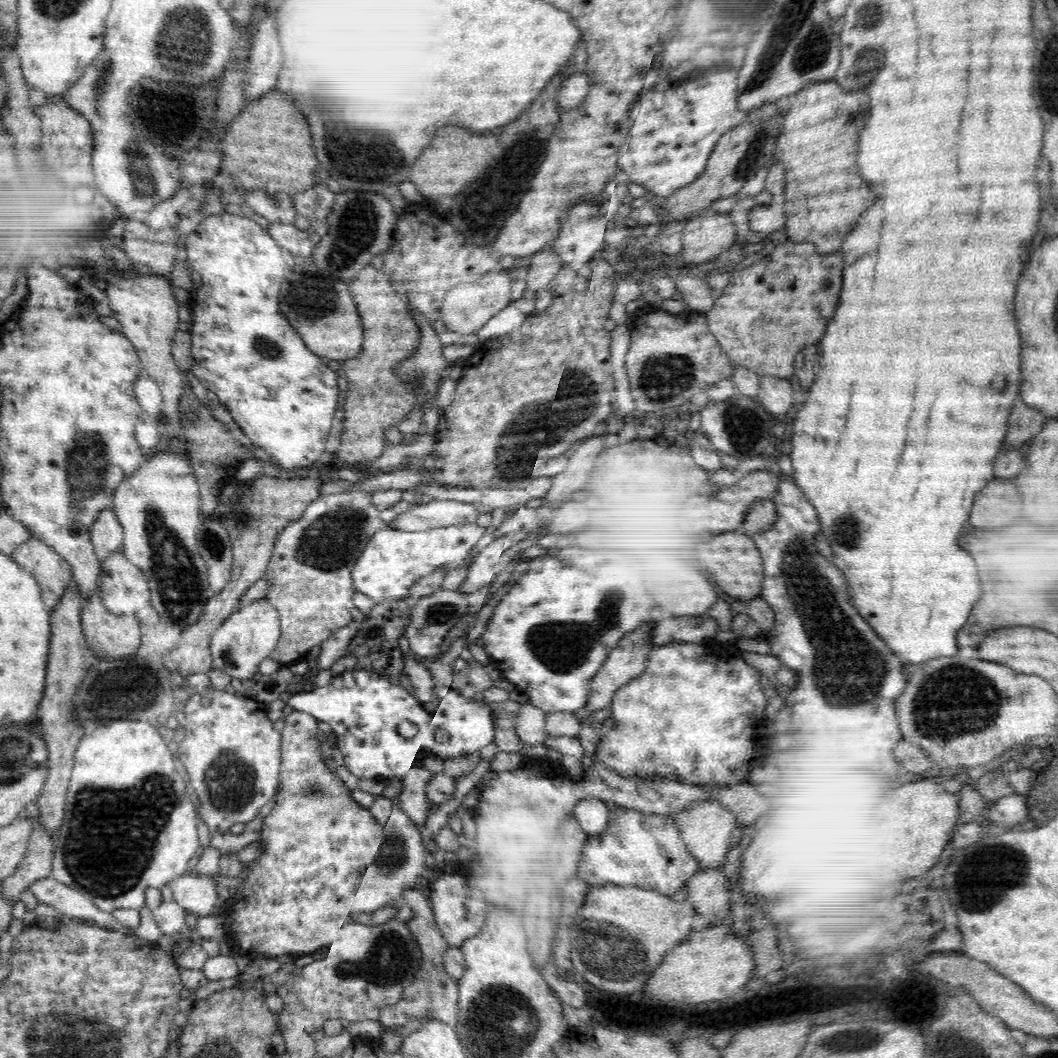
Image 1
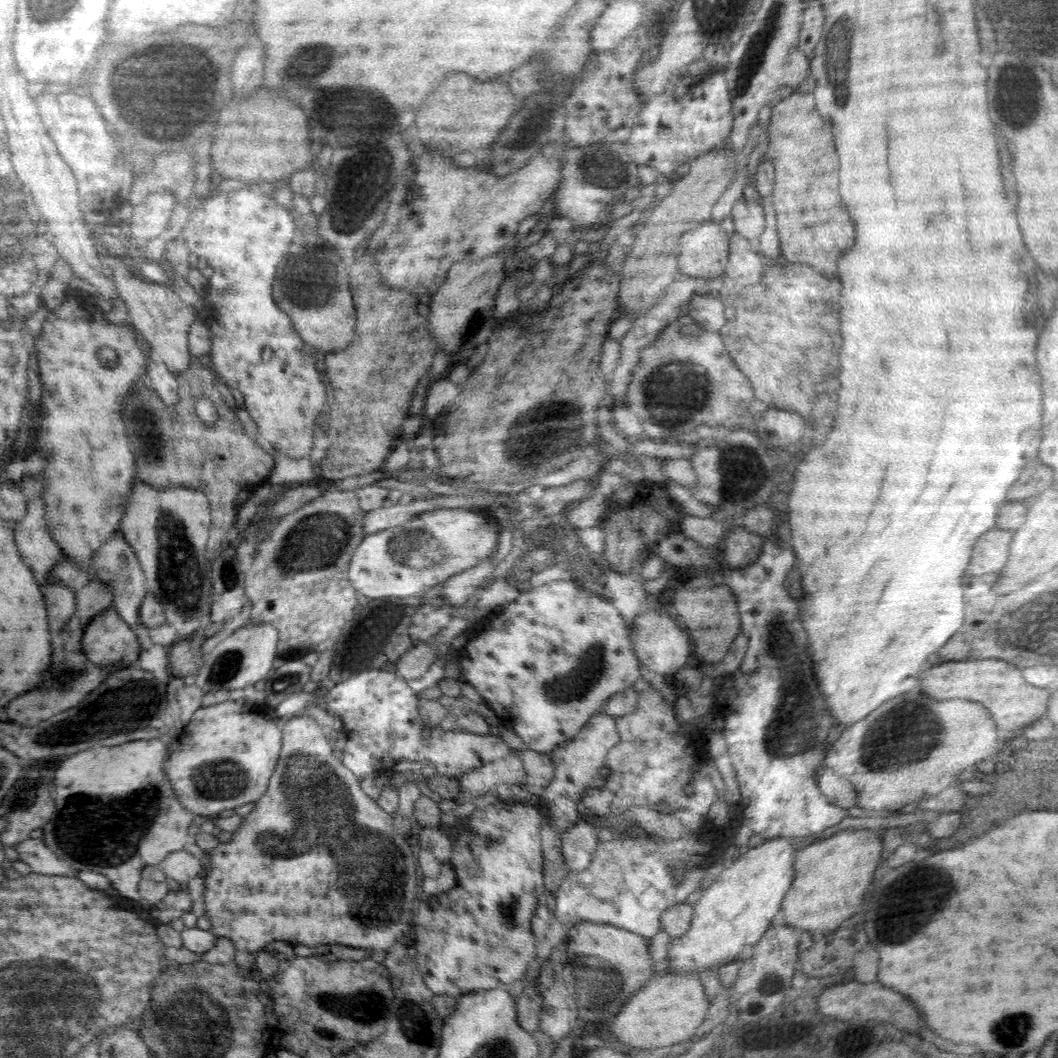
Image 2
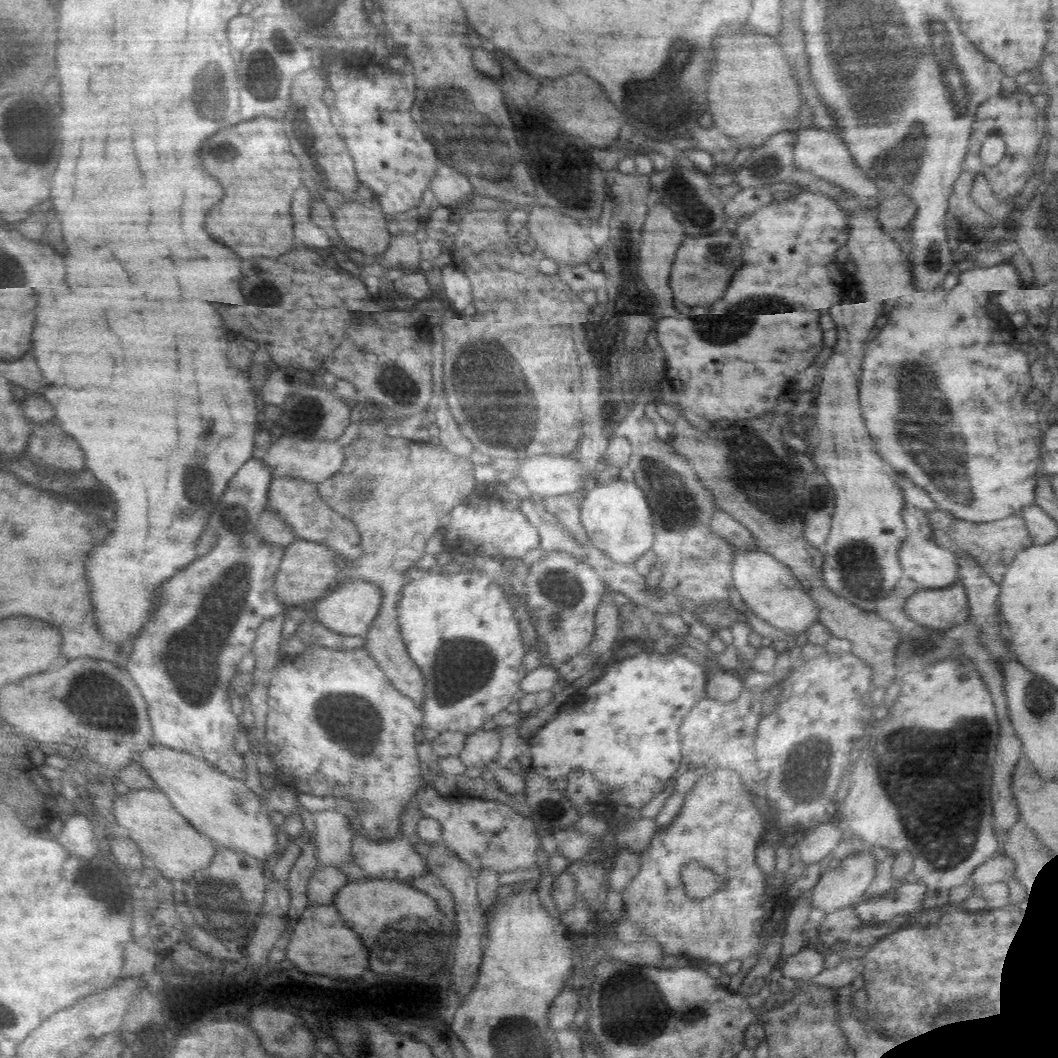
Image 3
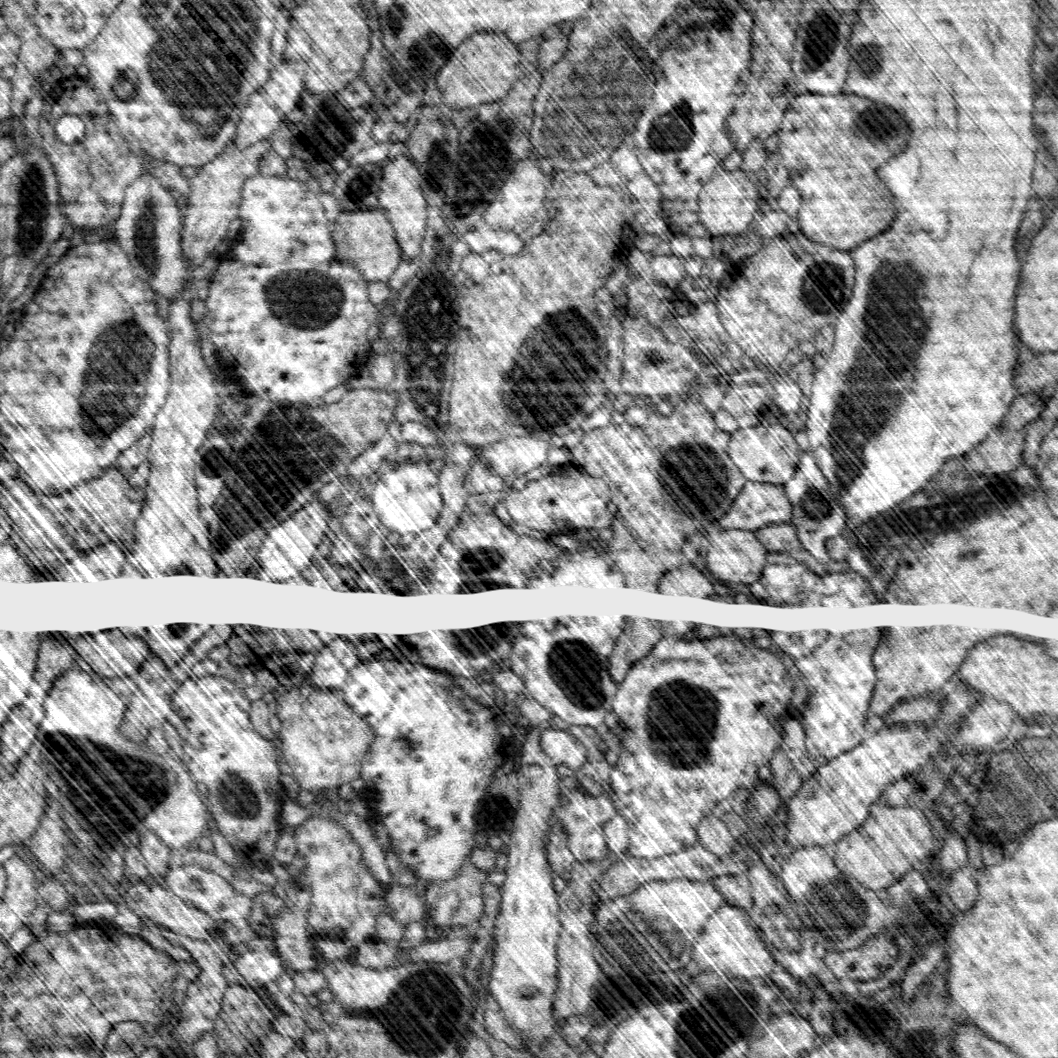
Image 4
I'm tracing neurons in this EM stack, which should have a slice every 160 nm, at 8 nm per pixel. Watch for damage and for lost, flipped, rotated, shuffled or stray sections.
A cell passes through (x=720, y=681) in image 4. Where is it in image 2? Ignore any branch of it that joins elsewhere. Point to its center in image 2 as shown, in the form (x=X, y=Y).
(x=657, y=761)

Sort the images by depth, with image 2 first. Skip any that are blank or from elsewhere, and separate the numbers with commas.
2, 1, 3, 4

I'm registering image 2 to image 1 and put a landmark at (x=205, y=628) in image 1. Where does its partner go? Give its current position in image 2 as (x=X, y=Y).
(x=212, y=638)

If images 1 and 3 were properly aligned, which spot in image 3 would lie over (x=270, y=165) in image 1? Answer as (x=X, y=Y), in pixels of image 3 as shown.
(x=770, y=139)

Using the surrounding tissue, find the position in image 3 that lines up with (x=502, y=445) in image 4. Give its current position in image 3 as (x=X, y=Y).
(x=539, y=456)

